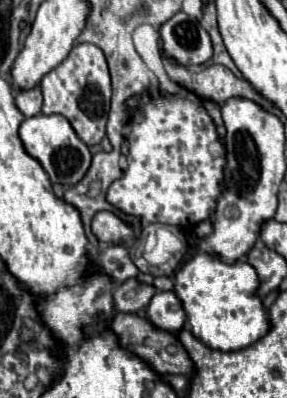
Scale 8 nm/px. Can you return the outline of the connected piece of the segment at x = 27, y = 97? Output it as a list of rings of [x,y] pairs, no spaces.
[[[36,86],[32,90],[18,92],[16,94],[16,106],[26,118],[40,114],[40,110],[42,110],[42,92],[40,92],[40,88]]]

